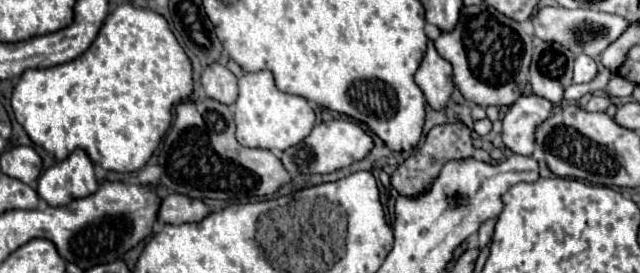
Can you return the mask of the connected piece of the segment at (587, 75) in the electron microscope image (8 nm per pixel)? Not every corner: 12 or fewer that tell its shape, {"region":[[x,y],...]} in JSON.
{"region":[[587,54],[575,60],[575,84],[597,76],[597,62]]}

